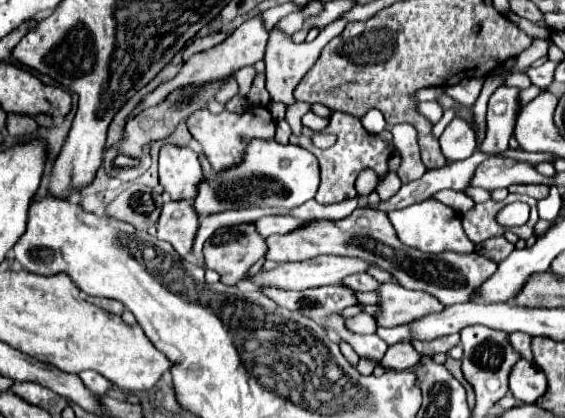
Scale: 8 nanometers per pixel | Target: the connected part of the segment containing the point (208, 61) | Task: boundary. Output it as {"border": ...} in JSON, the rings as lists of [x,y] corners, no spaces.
{"border":[[[252,17],[248,21],[244,21],[230,37],[226,37],[220,45],[208,49],[208,51],[202,51],[202,53],[196,53],[192,55],[180,69],[180,73],[174,77],[174,79],[168,79],[164,83],[160,83],[160,87],[156,87],[152,93],[148,93],[148,97],[144,97],[144,101],[140,101],[140,105],[126,117],[126,121],[130,121],[130,117],[134,117],[136,113],[152,107],[152,105],[158,105],[160,101],[164,101],[164,97],[168,97],[168,93],[176,91],[176,89],[182,89],[182,87],[188,87],[188,85],[206,85],[206,83],[212,83],[212,81],[220,81],[228,75],[232,75],[234,71],[238,71],[240,67],[246,67],[246,65],[254,65],[256,61],[260,61],[264,57],[264,49],[266,49],[266,41],[268,41],[268,31],[264,31],[262,27],[262,19],[260,17]]]}

